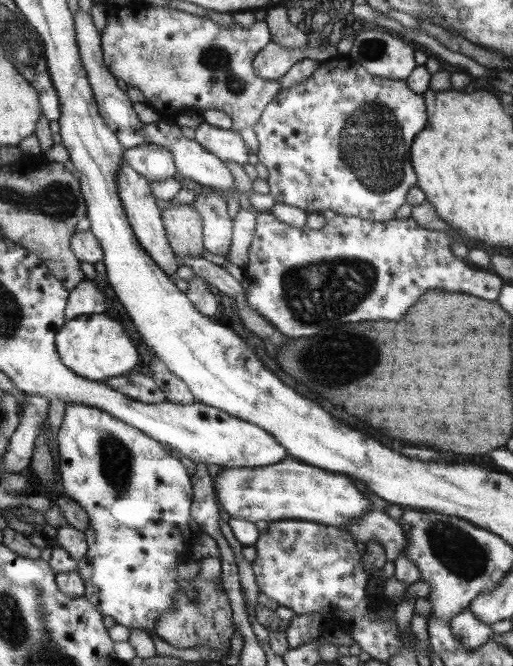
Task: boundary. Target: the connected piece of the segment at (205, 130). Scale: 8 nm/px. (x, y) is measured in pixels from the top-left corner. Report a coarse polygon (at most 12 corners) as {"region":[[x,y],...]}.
{"region":[[203,123],[194,140],[223,161],[248,162],[236,131]]}

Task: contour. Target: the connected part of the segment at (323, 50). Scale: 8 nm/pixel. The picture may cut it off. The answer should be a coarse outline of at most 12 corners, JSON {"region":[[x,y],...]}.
{"region":[[272,40],[254,60],[265,80],[279,81],[300,60],[339,57],[337,46],[290,48]]}

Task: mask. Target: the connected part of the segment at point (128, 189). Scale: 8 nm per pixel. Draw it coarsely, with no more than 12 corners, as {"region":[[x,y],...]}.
{"region":[[126,161],[118,193],[136,238],[172,280],[178,260],[151,182]]}

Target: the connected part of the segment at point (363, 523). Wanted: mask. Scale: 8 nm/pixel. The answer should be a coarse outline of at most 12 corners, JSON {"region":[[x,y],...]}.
{"region":[[372,508],[342,526],[366,545],[384,546],[387,561],[409,542],[396,519]]}

